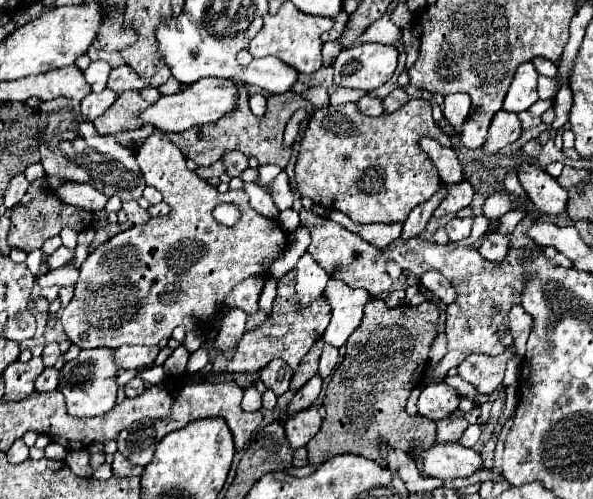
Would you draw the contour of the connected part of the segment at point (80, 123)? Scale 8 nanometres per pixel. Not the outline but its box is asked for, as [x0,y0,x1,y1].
[37,97,145,201]

